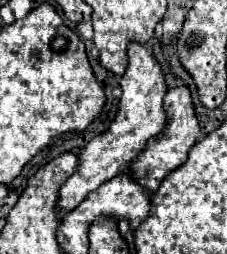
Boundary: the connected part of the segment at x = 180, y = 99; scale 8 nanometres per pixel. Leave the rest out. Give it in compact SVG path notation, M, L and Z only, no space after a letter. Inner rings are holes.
M186 84L168 90L168 94L164 98L164 110L166 110L166 116L168 116L166 128L156 138L152 138L146 144L146 148L140 152L140 156L132 162L134 178L150 192L158 190L160 182L170 174L170 170L176 170L178 166L182 166L182 162L186 162L188 150L192 148L192 144L196 144L196 140L200 136L200 126L198 126L198 118L196 118L196 112L194 112L192 92Z

